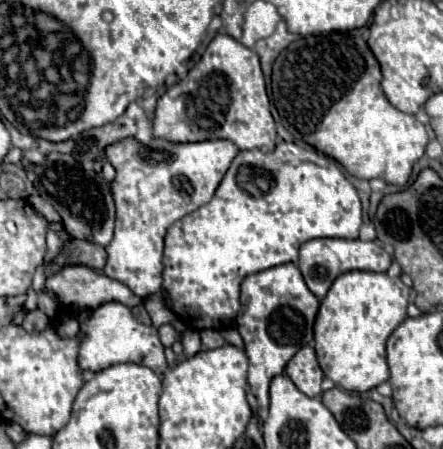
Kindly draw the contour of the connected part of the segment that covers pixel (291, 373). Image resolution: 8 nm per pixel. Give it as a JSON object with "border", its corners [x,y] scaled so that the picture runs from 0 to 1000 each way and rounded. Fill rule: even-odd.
{"border":[[[702,771],[679,775],[643,820],[643,833],[661,846],[661,855],[693,882],[720,882],[725,878],[725,846],[729,824],[720,820],[711,780]]]}

